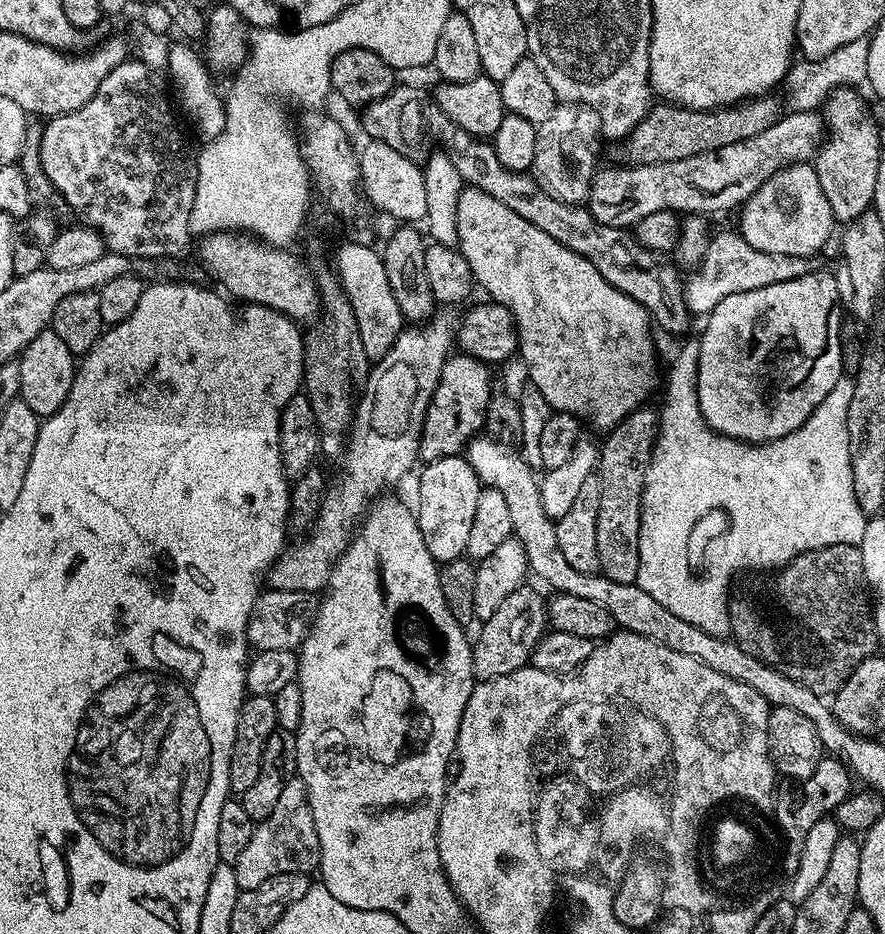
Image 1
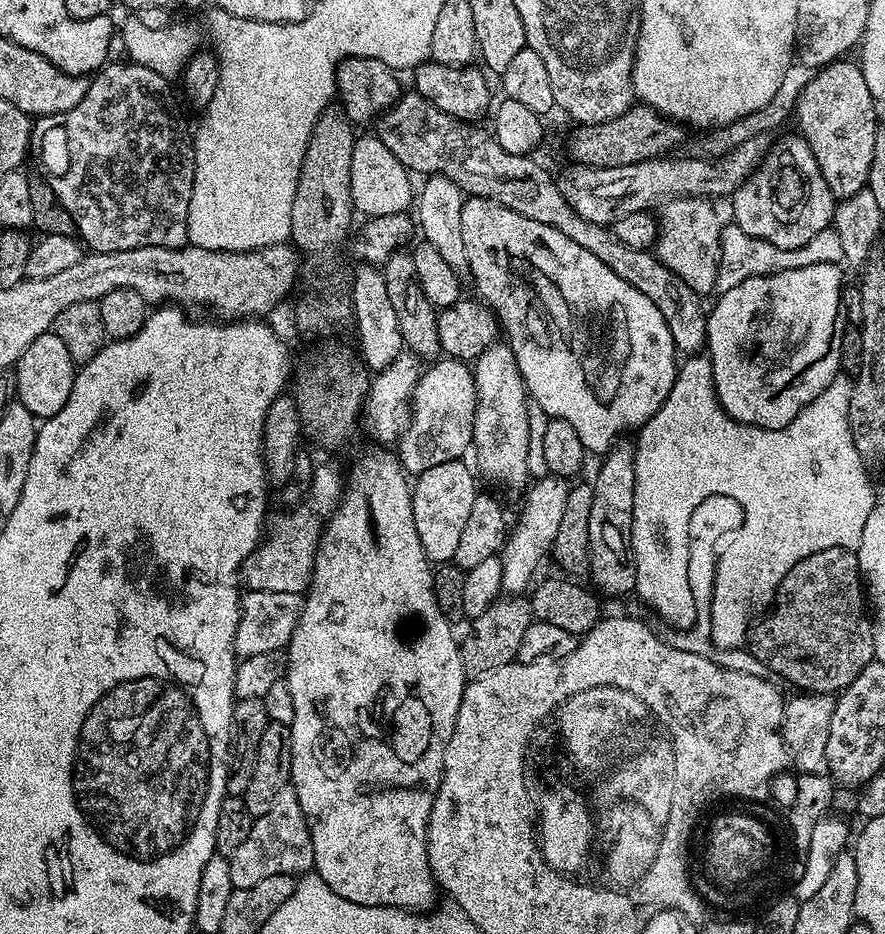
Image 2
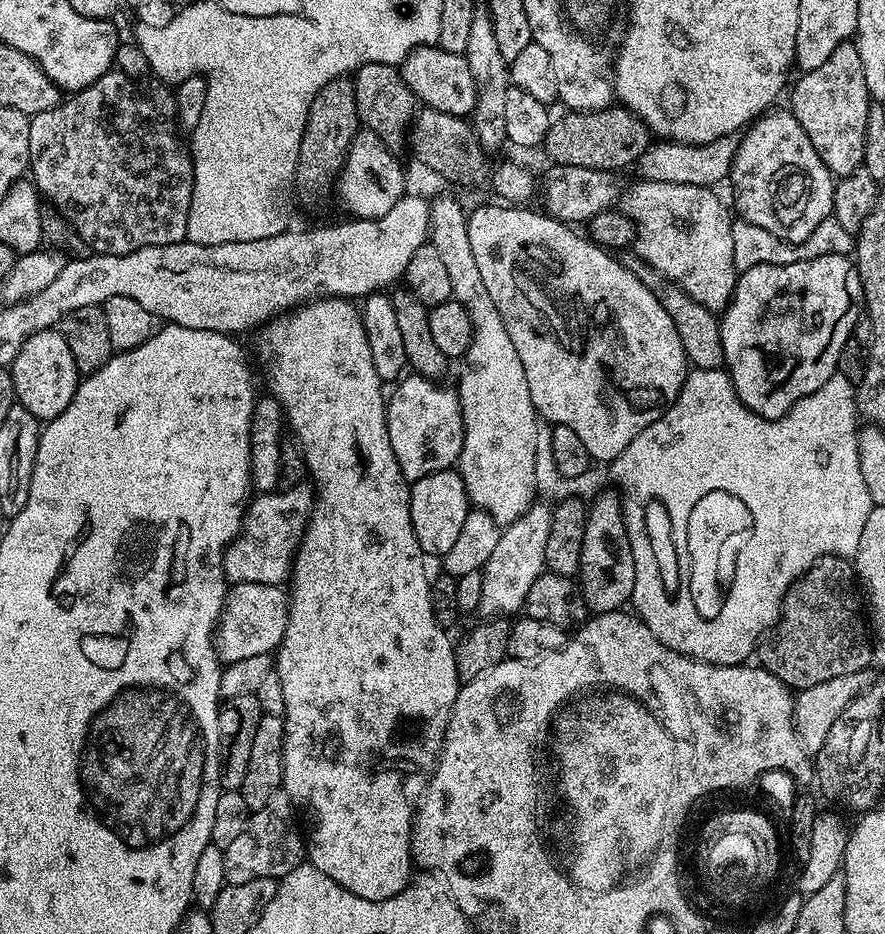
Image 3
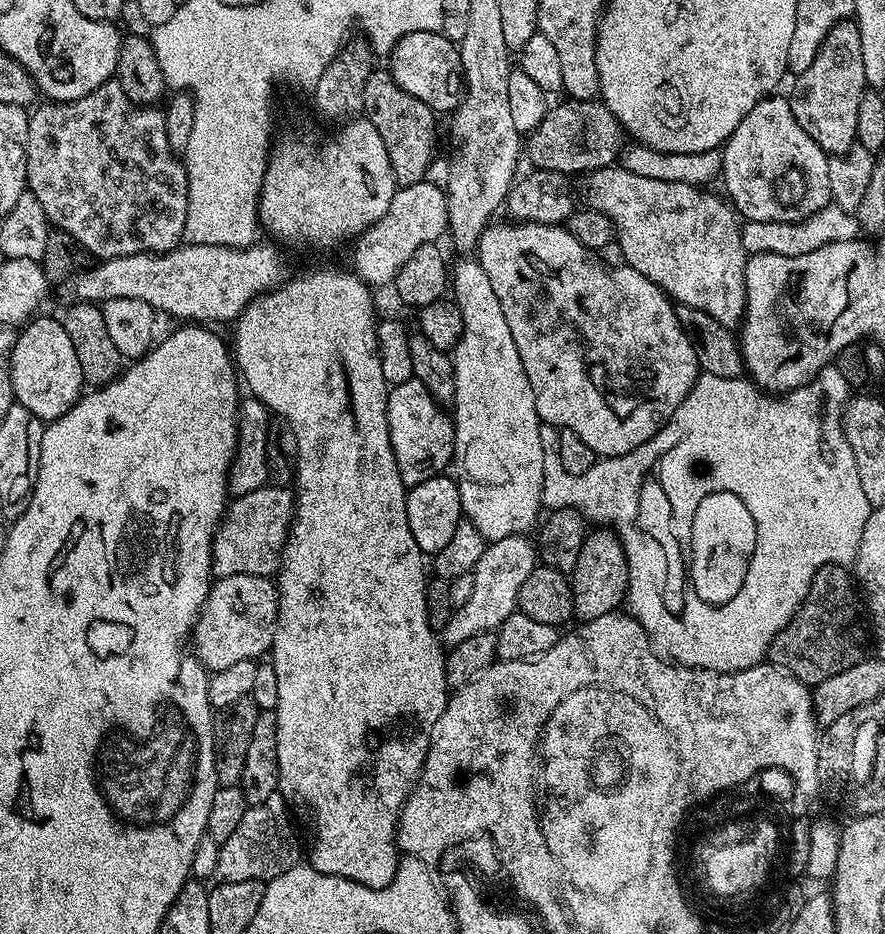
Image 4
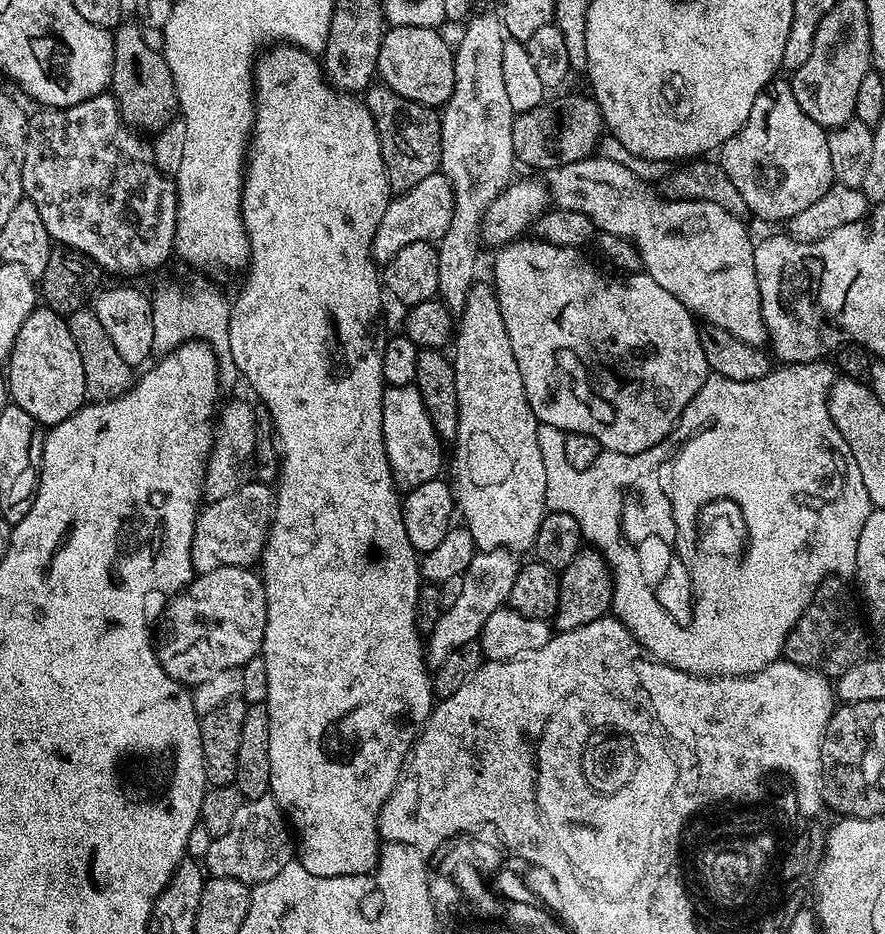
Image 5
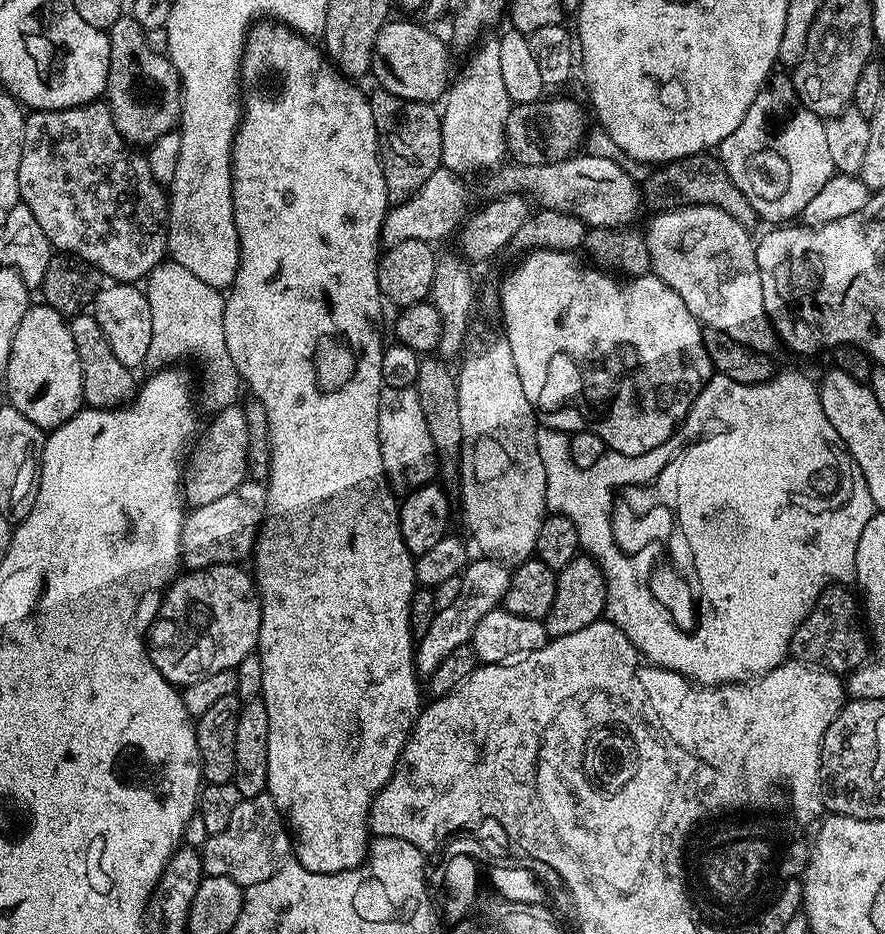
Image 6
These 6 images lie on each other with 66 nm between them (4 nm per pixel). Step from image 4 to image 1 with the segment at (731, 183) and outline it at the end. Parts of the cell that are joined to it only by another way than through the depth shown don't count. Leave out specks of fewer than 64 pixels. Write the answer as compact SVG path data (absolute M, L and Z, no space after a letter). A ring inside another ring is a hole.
M811 163L792 164L782 172L774 175L739 209L740 225L738 231L754 250L766 250L766 254L786 254L787 256L811 256L817 255L816 251L832 236L834 221L830 202L826 202L826 194L822 194L822 182L818 182L818 174Z

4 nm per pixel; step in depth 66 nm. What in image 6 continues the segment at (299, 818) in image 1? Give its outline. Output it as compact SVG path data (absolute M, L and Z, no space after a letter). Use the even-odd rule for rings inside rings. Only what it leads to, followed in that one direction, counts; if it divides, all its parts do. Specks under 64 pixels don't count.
M245 796L238 810L230 817L230 826L218 834L209 836L202 845L200 860L204 863L207 875L218 878L230 878L235 884L246 889L254 882L266 882L280 869L290 856L290 833L281 816L274 798L263 796Z

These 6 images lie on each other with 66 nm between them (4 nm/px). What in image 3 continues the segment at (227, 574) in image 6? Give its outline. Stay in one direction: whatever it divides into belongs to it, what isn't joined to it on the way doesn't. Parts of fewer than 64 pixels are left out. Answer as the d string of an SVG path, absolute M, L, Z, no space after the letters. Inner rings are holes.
M246 582L231 585L214 637L221 661L233 664L242 658L254 658L254 654L275 653L286 634L288 598L289 593L279 584Z

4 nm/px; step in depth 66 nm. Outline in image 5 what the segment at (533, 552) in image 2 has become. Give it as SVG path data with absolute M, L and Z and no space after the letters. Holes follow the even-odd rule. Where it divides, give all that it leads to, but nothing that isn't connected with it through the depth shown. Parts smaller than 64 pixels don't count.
M506 548L490 550L489 552L477 551L476 557L465 570L462 582L462 595L454 606L441 611L438 622L432 632L426 636L426 663L429 669L435 670L453 650L458 646L466 646L471 640L479 641L482 626L494 610L505 607L508 603L510 589L514 587L514 578L521 570L522 564L517 553L509 552Z

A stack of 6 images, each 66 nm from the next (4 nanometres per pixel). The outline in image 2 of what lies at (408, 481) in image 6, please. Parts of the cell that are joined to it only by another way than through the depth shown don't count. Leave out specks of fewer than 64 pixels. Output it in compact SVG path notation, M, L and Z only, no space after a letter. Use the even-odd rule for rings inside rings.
M441 358L429 363L421 371L420 380L412 391L412 414L408 425L404 427L398 441L398 459L400 467L408 474L419 474L431 470L433 466L442 466L442 462L454 462L469 455L472 448L472 430L474 428L474 410L476 409L476 383L472 369L465 361Z

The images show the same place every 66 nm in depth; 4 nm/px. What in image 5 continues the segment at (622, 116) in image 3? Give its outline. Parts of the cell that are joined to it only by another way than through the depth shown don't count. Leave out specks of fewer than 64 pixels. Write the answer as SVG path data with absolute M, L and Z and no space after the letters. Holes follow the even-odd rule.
M568 96L561 104L543 102L528 112L513 115L514 154L521 165L547 170L585 160L597 151L605 131L604 119L595 100L584 96Z

